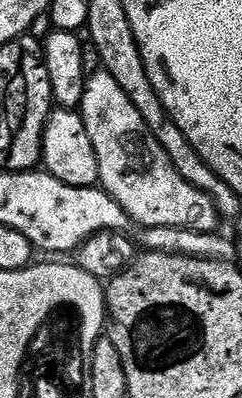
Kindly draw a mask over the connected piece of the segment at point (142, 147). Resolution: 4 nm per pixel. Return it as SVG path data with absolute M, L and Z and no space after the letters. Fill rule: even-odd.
M104 71L90 76L85 83L83 99L79 106L79 112L83 123L87 127L87 136L91 139L91 147L95 147L95 159L99 159L99 185L106 193L111 194L115 203L127 211L130 222L141 224L145 229L155 227L175 227L176 229L190 229L200 233L217 233L217 224L223 221L220 213L217 212L217 204L210 199L203 191L191 187L179 171L167 159L167 151L159 147L155 135L143 123L143 115L135 111L135 103L127 99L127 91L111 79L111 75Z

